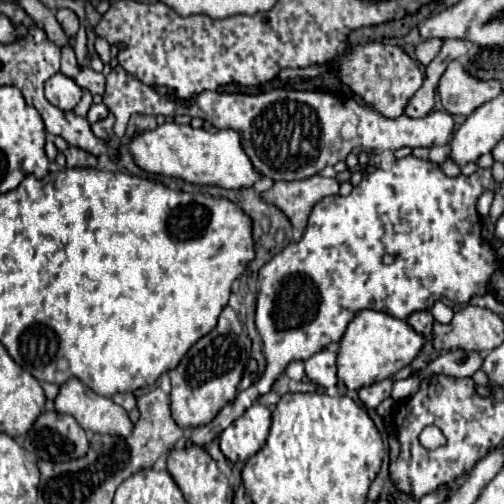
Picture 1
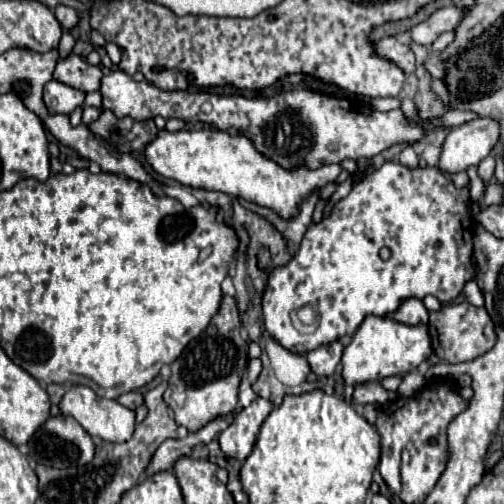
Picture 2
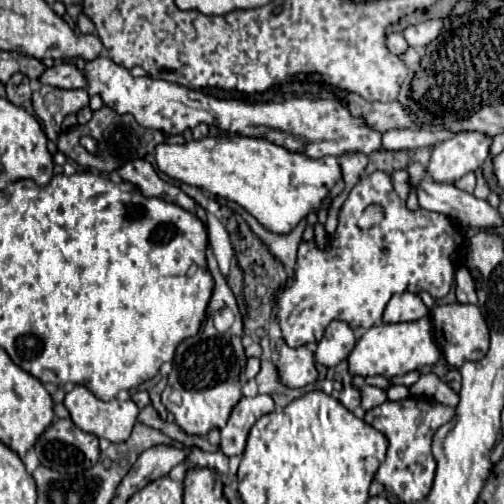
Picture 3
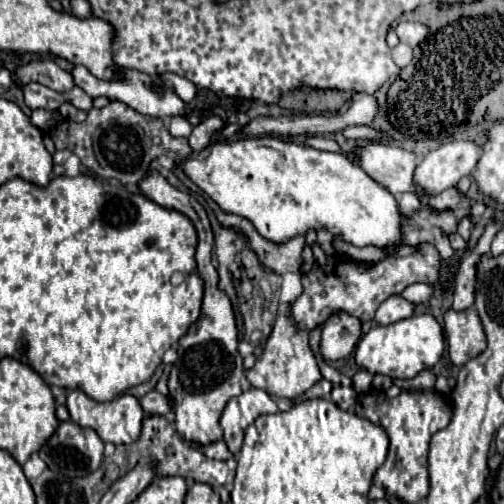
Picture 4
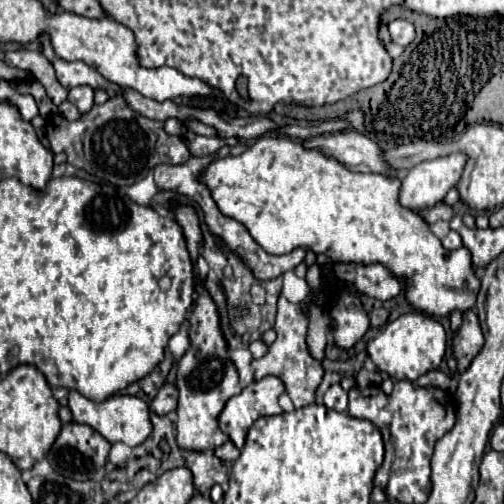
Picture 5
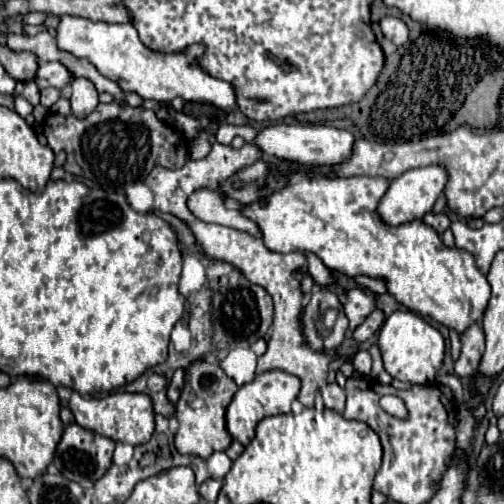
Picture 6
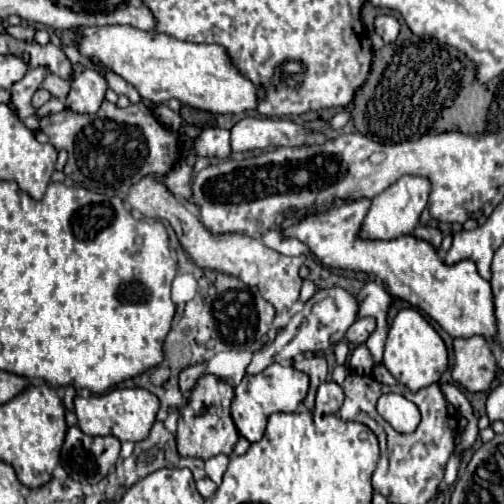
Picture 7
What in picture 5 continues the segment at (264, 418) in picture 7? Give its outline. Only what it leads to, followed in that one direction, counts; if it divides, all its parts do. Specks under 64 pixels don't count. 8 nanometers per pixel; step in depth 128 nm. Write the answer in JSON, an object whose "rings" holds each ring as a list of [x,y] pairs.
{"rings":[[[266,376],[248,384],[238,396],[232,396],[222,414],[220,414],[220,430],[228,434],[228,438],[242,448],[250,426],[260,416],[280,414],[282,408],[278,404],[280,394],[284,394],[284,382],[276,376]]]}

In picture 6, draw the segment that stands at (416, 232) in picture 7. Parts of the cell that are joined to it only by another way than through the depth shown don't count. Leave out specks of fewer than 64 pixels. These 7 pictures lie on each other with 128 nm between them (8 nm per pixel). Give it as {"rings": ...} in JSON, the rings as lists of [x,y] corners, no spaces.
{"rings":[[[426,214],[422,220],[430,228],[434,228],[438,234],[442,234],[446,228],[450,228],[450,220],[444,214]]]}

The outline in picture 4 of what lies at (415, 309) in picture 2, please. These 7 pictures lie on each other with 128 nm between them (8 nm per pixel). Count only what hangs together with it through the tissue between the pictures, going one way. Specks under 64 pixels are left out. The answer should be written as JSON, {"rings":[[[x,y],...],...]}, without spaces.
{"rings":[[[390,296],[384,304],[380,304],[380,308],[376,310],[376,316],[374,320],[378,324],[392,324],[392,322],[398,322],[398,320],[404,320],[408,316],[412,316],[414,312],[414,304],[404,300],[402,296]]]}

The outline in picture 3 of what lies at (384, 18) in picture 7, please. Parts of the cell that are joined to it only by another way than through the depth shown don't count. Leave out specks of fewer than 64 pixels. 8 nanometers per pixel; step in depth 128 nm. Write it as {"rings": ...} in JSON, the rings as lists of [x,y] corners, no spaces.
{"rings":[[[428,20],[428,22],[422,22],[422,24],[408,26],[402,34],[404,34],[404,38],[410,46],[422,48],[422,46],[430,44],[432,40],[436,40],[440,30],[442,30],[442,20]]]}

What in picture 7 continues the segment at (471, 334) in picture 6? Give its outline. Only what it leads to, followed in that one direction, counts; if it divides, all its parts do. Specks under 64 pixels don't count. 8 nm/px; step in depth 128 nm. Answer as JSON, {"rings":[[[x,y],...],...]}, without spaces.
{"rings":[[[482,336],[454,340],[452,378],[468,392],[486,392],[500,368],[490,344]]]}

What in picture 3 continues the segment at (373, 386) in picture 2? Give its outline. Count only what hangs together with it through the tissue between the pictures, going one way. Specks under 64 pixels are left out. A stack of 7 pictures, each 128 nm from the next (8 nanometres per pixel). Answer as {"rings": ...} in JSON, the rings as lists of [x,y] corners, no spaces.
{"rings":[[[348,386],[344,392],[340,392],[338,400],[340,400],[348,410],[354,410],[354,408],[358,408],[358,406],[360,406],[360,392],[358,392],[356,388]]]}

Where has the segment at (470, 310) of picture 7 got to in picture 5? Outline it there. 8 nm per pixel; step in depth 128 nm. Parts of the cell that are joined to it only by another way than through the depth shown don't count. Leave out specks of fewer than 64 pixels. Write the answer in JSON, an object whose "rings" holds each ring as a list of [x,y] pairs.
{"rings":[[[262,136],[244,154],[214,160],[204,172],[202,180],[208,184],[214,202],[224,216],[242,222],[252,238],[272,254],[292,252],[292,248],[326,254],[332,262],[346,264],[382,264],[386,266],[406,290],[406,300],[418,312],[442,318],[454,310],[466,312],[476,306],[480,292],[480,278],[474,272],[470,252],[466,248],[446,250],[442,242],[430,232],[424,218],[398,202],[400,180],[376,176],[372,172],[352,172],[334,158],[326,158],[318,150],[306,150],[300,142],[286,136]]]}

